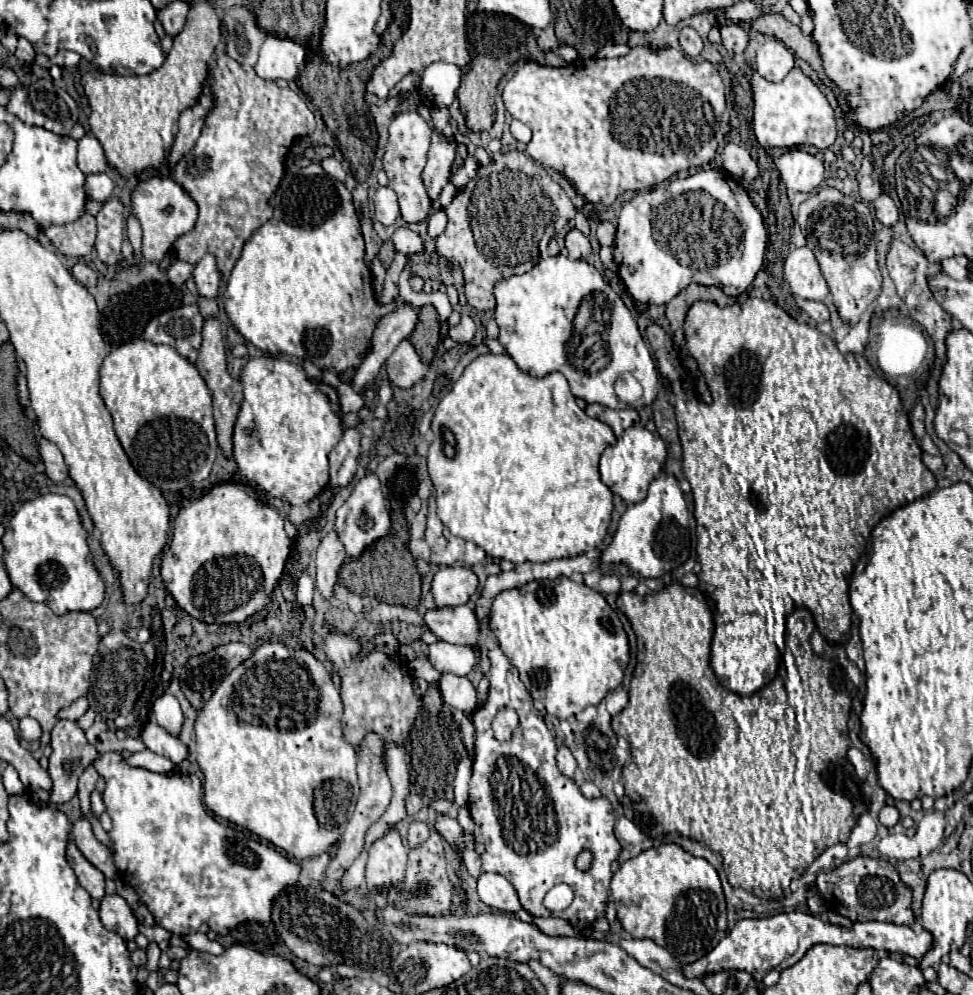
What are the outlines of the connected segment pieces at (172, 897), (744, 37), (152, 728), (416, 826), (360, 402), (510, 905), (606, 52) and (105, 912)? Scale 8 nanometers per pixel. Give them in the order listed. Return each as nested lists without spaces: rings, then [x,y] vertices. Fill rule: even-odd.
[[[102,753],[98,759],[94,759],[92,763],[98,771],[98,775],[104,779],[106,787],[102,791],[102,799],[104,799],[104,805],[106,805],[106,811],[112,819],[112,831],[108,833],[112,843],[114,843],[114,861],[116,861],[116,867],[118,871],[126,877],[124,883],[128,883],[138,895],[140,895],[140,901],[152,911],[154,919],[156,919],[156,925],[162,923],[164,929],[168,929],[170,933],[174,935],[186,935],[186,933],[194,933],[198,931],[200,923],[208,923],[212,931],[216,931],[218,935],[224,935],[228,933],[232,927],[244,923],[244,921],[270,921],[270,907],[272,907],[272,901],[276,899],[276,895],[286,887],[286,885],[294,885],[298,881],[298,875],[300,875],[300,867],[292,861],[288,861],[286,857],[282,857],[278,851],[270,849],[268,845],[260,843],[260,841],[254,841],[250,839],[248,835],[244,835],[242,831],[238,829],[232,829],[232,827],[226,827],[226,825],[220,825],[216,823],[216,819],[212,815],[206,813],[204,805],[202,805],[202,783],[196,775],[185,775],[182,773],[172,773],[172,775],[158,775],[158,773],[152,773],[148,769],[142,769],[142,767],[132,767],[126,757],[122,753]]]
[[[724,25],[724,27],[720,27],[720,33],[722,33],[722,43],[728,51],[742,53],[748,47],[750,35],[740,25]]]
[[[154,721],[144,725],[142,743],[146,745],[146,749],[168,757],[172,763],[182,763],[188,757],[188,747],[180,741],[180,737],[170,735],[164,727],[158,727],[158,723]]]
[[[412,821],[410,823],[410,827],[408,827],[408,843],[410,843],[410,847],[416,847],[422,841],[426,841],[428,835],[430,835],[430,829],[428,829],[428,825],[424,821]]]
[[[340,383],[336,387],[338,391],[338,397],[340,397],[340,407],[344,413],[350,413],[350,411],[358,411],[364,407],[364,399],[362,395],[358,395],[356,391],[352,391],[352,387],[348,383]]]
[[[486,871],[480,873],[478,895],[488,907],[492,907],[496,911],[516,913],[520,909],[520,901],[514,891],[514,885],[498,873],[486,873]]]
[[[606,45],[598,50],[598,58],[616,58],[620,55],[626,55],[630,51],[630,45]]]
[[[106,895],[102,899],[100,921],[108,931],[114,931],[128,941],[132,941],[138,933],[138,923],[132,915],[132,909],[120,895]]]

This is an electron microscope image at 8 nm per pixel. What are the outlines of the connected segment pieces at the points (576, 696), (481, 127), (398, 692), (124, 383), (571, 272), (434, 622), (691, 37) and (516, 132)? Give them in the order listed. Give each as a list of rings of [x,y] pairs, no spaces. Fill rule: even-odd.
[[[568,577],[532,581],[518,589],[498,593],[490,611],[490,629],[498,637],[510,663],[520,671],[520,679],[530,695],[536,701],[542,701],[546,713],[556,715],[558,719],[572,717],[588,705],[598,705],[608,691],[622,683],[624,669],[630,661],[628,637],[616,611],[598,591],[586,587],[584,583],[574,583]]]
[[[476,11],[470,15],[470,25],[472,29],[468,33],[468,41],[470,41],[470,51],[472,51],[472,62],[469,71],[463,76],[456,96],[467,127],[474,133],[480,133],[489,130],[494,123],[494,99],[497,94],[497,85],[504,73],[510,69],[510,65],[514,65],[522,57],[536,59],[542,63],[544,57],[540,49],[536,47],[532,29],[514,17]],[[484,109],[488,109],[488,117],[482,115],[486,113]]]
[[[330,631],[326,635],[324,649],[342,677],[340,695],[344,703],[342,725],[346,741],[352,743],[354,749],[358,749],[364,733],[376,731],[384,737],[384,747],[394,741],[404,743],[408,731],[412,729],[416,713],[420,711],[420,697],[414,695],[412,673],[408,671],[408,667],[400,663],[398,657],[388,657],[378,651],[370,651],[362,661],[356,661],[356,655],[360,653],[362,645],[338,631]]]
[[[134,339],[106,355],[100,367],[100,397],[114,419],[114,431],[134,469],[162,491],[180,491],[210,475],[216,459],[216,431],[212,419],[212,395],[196,367],[170,345],[154,345]]]
[[[560,253],[540,261],[524,275],[498,281],[494,295],[494,319],[500,327],[498,341],[524,373],[532,377],[544,377],[552,371],[560,371],[568,379],[576,397],[584,399],[586,403],[600,403],[610,409],[630,407],[618,399],[614,383],[622,373],[632,373],[644,389],[644,405],[654,401],[658,391],[658,371],[652,355],[638,331],[632,313],[610,289],[594,265],[580,259],[570,259],[566,253]],[[590,293],[596,293],[596,331],[592,325],[584,331],[578,331],[578,305]]]
[[[466,605],[452,607],[452,609],[426,611],[424,621],[428,629],[446,643],[470,645],[470,647],[478,645],[480,625],[474,611]]]
[[[684,27],[680,31],[680,45],[688,55],[694,55],[694,57],[700,55],[700,51],[702,51],[702,39],[696,33],[696,29],[692,29],[692,27]]]
[[[512,121],[510,131],[512,131],[512,135],[514,135],[518,141],[522,141],[522,143],[528,143],[528,141],[532,139],[532,131],[530,131],[524,123],[520,123],[520,121]]]

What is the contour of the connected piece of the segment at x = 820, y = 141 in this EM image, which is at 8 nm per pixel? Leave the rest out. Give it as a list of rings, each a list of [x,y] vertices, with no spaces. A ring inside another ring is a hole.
[[[794,67],[780,83],[770,83],[754,73],[750,83],[754,97],[754,133],[764,149],[814,145],[824,151],[836,141],[834,111],[828,105],[824,93],[800,69]]]

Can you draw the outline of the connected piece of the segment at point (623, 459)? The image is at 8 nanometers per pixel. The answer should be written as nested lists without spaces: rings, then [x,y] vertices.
[[[642,425],[630,427],[630,431],[624,431],[624,435],[616,441],[616,445],[606,447],[606,451],[602,453],[600,479],[624,503],[628,505],[640,503],[646,497],[650,481],[662,471],[664,461],[666,461],[666,443]]]

